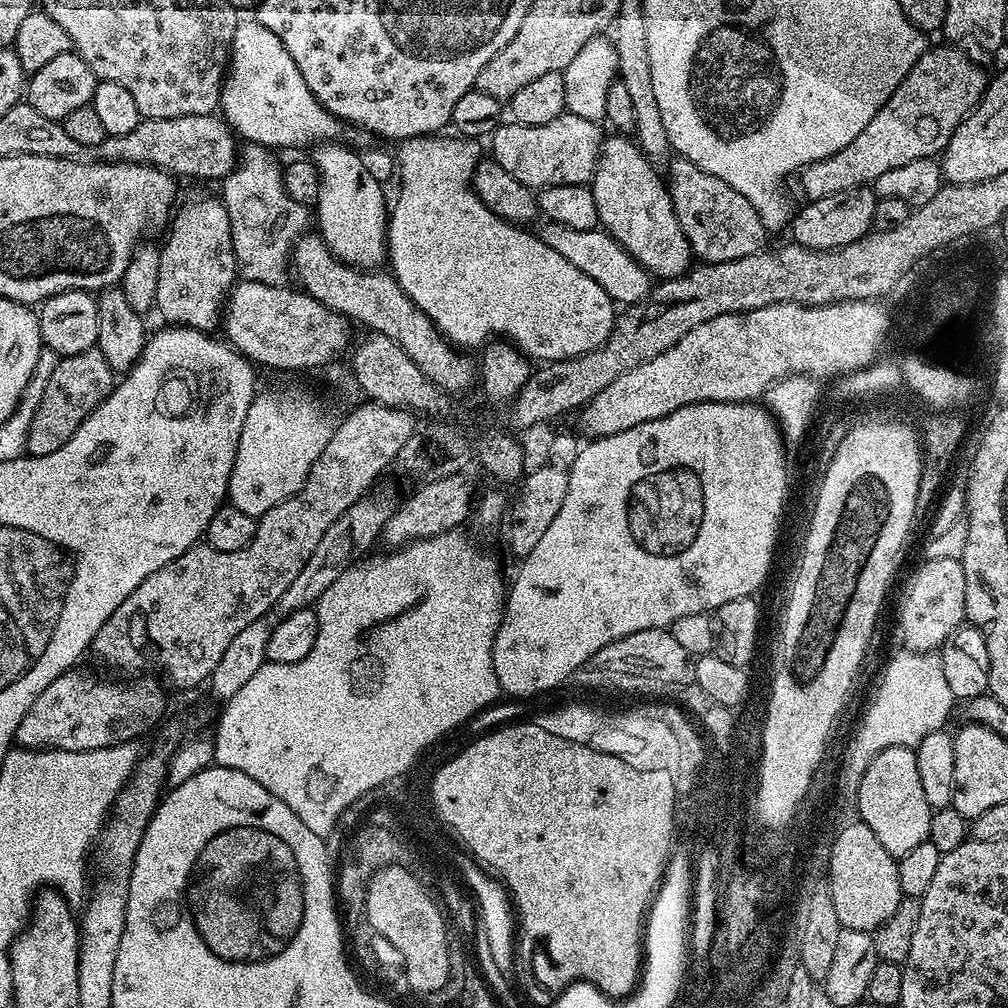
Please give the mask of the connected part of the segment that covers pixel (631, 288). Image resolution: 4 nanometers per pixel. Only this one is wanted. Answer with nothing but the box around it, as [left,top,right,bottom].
[539,222,654,305]

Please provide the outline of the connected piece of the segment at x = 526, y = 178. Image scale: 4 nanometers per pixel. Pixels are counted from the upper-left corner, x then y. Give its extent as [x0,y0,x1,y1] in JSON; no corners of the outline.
[490,110,600,190]

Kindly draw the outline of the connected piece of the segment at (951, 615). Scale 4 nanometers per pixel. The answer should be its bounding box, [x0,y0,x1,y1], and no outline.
[900,559,966,652]

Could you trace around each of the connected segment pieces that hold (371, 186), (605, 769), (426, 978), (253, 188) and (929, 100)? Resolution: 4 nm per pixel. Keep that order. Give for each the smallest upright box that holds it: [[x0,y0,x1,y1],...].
[[310,142,389,270],[430,722,671,1006],[368,868,450,994],[222,143,310,286],[798,46,989,201]]

